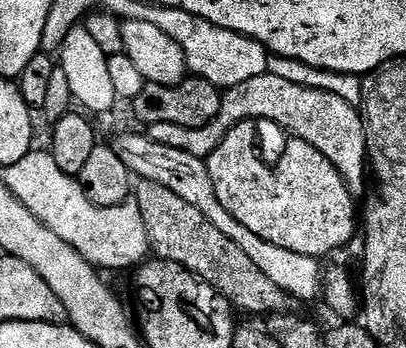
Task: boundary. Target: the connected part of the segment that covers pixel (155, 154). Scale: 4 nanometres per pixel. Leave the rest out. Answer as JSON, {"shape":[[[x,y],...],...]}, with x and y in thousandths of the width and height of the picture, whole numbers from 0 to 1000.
{"shape":[[[352,379],[298,388],[278,408],[278,425],[288,448],[298,448],[298,471],[308,471],[308,483],[335,514],[406,529],[416,552],[436,552],[446,575],[475,586],[485,609],[495,609],[527,649],[544,655],[544,667],[554,667],[554,678],[564,678],[564,690],[574,690],[574,701],[584,701],[584,713],[594,713],[594,724],[603,724],[603,736],[613,736],[613,747],[623,747],[623,759],[633,759],[633,770],[643,770],[643,782],[653,782],[653,793],[663,793],[663,805],[672,805],[672,816],[682,816],[682,828],[700,833],[709,851],[741,868],[766,868],[783,845],[788,853],[798,842],[800,776],[798,767],[786,767],[793,764],[788,744],[712,724],[712,713],[682,713],[682,701],[643,690],[643,678],[613,667],[603,644],[584,644],[584,632],[574,632],[574,621],[554,609],[544,575],[534,575],[534,552],[525,552],[525,517],[515,517],[515,483],[502,457],[466,437],[446,437],[446,425],[416,425],[416,414],[387,414],[387,402],[365,397]]]}

